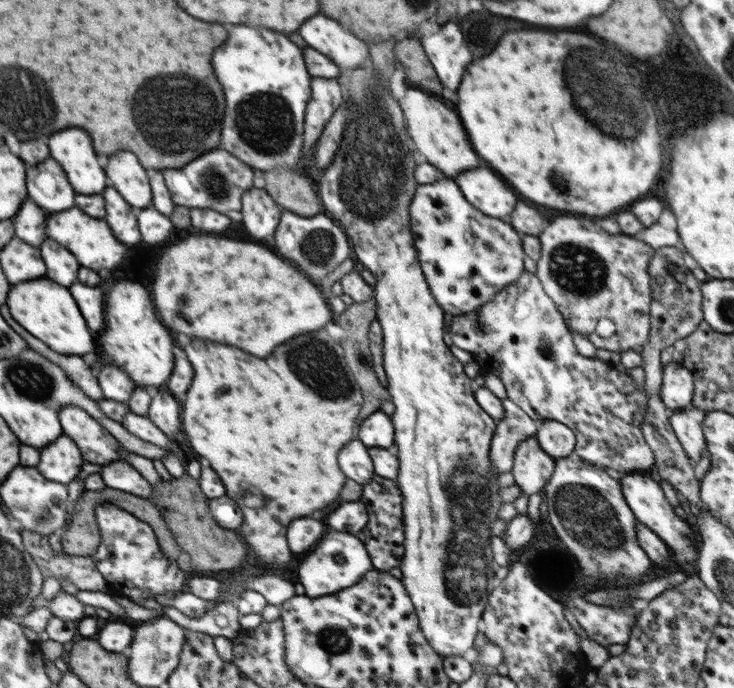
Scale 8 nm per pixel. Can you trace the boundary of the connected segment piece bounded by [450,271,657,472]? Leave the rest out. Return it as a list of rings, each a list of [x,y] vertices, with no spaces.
[[[524,271],[516,282],[502,288],[486,304],[474,309],[472,314],[453,316],[451,324],[452,344],[470,352],[484,374],[498,376],[504,383],[511,402],[535,421],[550,419],[570,427],[575,434],[574,454],[583,461],[618,472],[652,468],[657,457],[642,434],[642,426],[646,425],[644,415],[649,407],[645,386],[637,386],[632,376],[608,361],[603,362],[597,357],[586,357],[578,353],[563,315],[554,301],[545,294],[535,273]]]

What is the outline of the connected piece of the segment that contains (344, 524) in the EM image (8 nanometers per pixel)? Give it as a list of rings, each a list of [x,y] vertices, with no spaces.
[[[350,501],[340,504],[328,518],[328,524],[338,532],[350,535],[363,530],[368,524],[368,510],[362,501]]]

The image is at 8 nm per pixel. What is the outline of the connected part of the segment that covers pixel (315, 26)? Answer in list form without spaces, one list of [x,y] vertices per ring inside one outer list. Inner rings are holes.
[[[316,14],[298,32],[308,46],[330,57],[341,69],[352,70],[368,63],[368,46],[332,18]]]

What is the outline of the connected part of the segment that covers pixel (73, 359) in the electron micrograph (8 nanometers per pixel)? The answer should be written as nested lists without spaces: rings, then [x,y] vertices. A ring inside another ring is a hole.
[[[14,326],[14,330],[30,344],[30,348],[34,348],[36,352],[39,352],[46,358],[50,360],[52,364],[60,366],[64,372],[66,372],[66,378],[70,382],[82,390],[86,394],[87,398],[91,400],[98,401],[103,399],[102,390],[100,389],[99,382],[95,376],[92,374],[92,370],[86,366],[86,362],[82,360],[81,356],[68,356],[63,354],[58,354],[54,352],[52,348],[48,348],[42,340],[38,340],[36,336],[32,336],[30,332],[24,332],[22,326]]]

